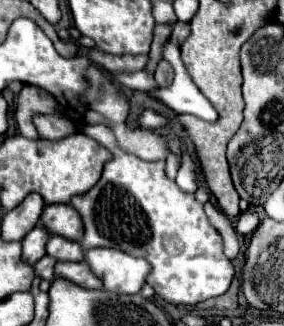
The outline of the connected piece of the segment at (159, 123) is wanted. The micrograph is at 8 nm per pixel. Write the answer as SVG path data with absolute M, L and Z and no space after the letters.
M144 111L140 115L140 119L142 119L142 129L158 129L158 127L164 127L168 123L166 117L162 117L154 111Z

